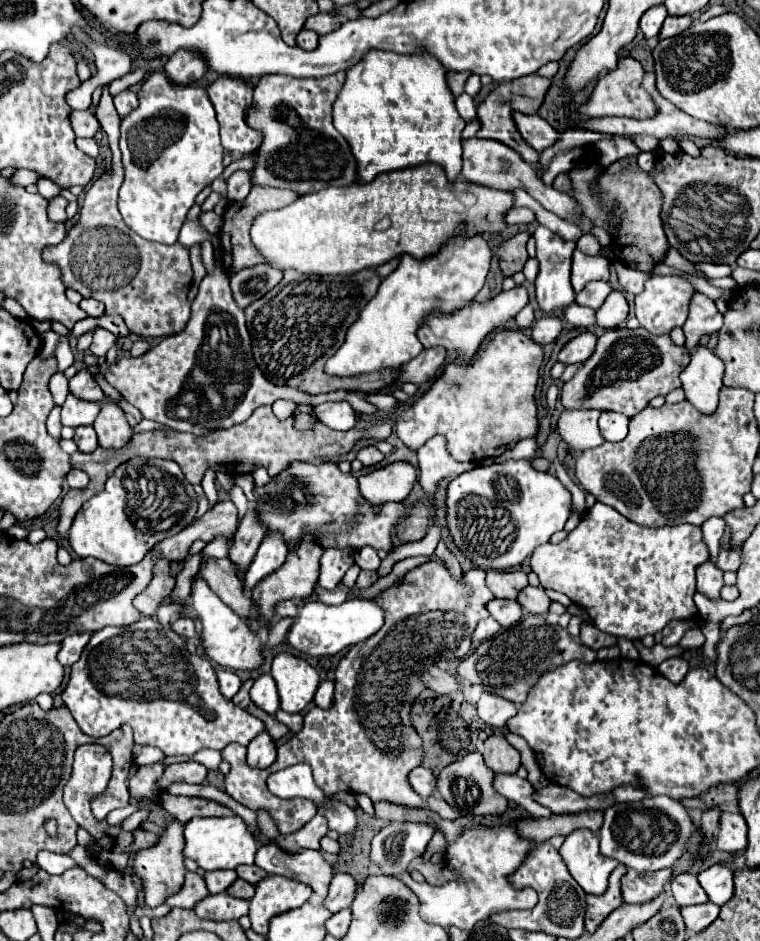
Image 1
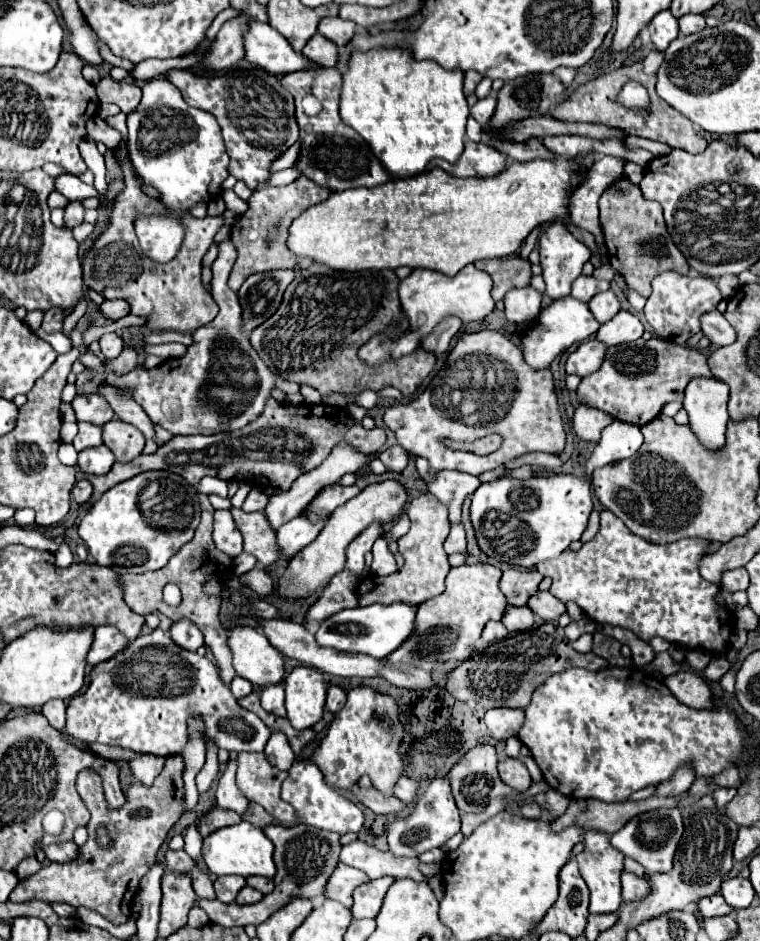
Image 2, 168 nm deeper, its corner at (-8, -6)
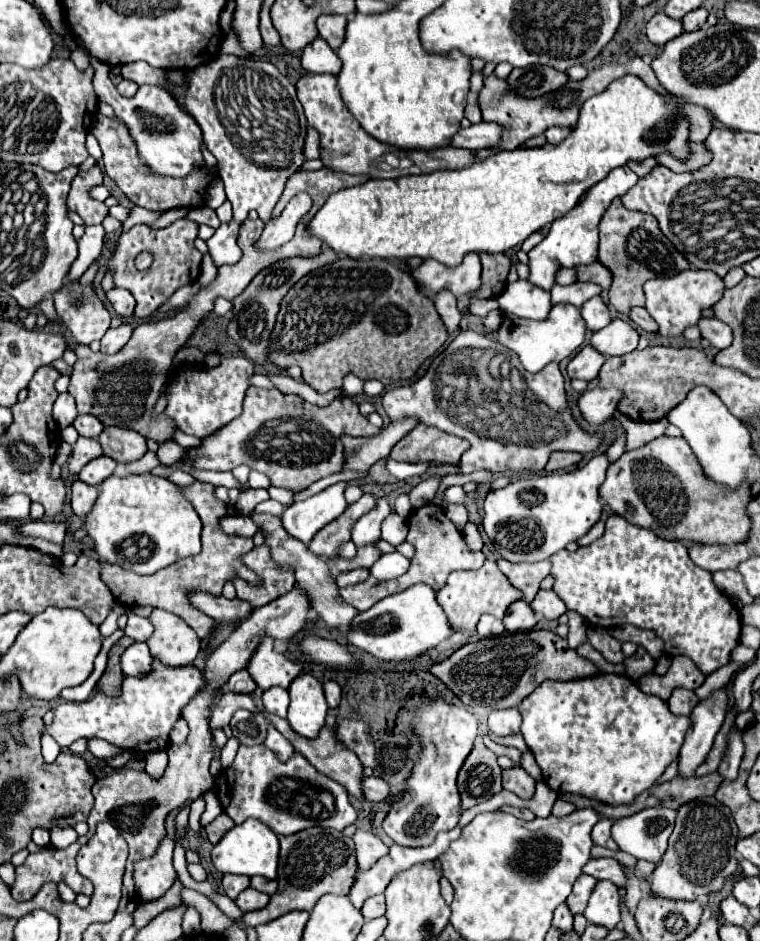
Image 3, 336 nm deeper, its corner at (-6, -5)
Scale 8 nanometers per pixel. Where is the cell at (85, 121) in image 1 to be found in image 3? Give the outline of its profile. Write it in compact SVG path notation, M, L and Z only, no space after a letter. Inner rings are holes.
M96 114L94 122L90 126L90 134L98 140L98 144L102 148L102 154L104 154L102 162L104 162L106 174L116 182L116 186L134 204L148 208L148 210L172 210L178 206L204 206L208 182L214 178L214 176L208 176L204 164L200 168L196 168L196 172L192 172L192 176L188 176L184 180L152 176L152 172L148 172L148 168L144 168L144 164L140 164L140 158L136 158L136 146L132 144L132 138L128 136L128 128L124 128L124 122Z

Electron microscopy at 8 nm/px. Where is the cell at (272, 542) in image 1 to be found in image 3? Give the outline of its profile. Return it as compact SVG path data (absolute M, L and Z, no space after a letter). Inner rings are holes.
M346 482L332 484L326 490L286 508L280 516L284 530L292 538L308 544L318 530L322 530L346 510L348 504L344 500L344 488Z

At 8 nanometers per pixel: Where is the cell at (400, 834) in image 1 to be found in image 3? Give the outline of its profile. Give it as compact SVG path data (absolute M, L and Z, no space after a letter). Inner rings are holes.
M432 702L422 708L414 718L416 732L420 736L420 760L408 778L404 798L392 804L386 820L384 832L400 846L428 846L434 842L438 832L446 832L458 826L460 820L460 794L456 788L456 776L460 764L472 750L472 742L478 736L478 722L472 712L446 704Z

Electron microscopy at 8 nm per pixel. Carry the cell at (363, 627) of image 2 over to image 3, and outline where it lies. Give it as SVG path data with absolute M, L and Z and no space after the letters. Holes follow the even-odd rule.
M416 584L400 594L392 594L376 602L372 608L358 612L344 632L346 642L358 650L364 650L380 660L412 660L424 654L428 648L440 644L452 634L444 610L436 604L436 592L426 584Z

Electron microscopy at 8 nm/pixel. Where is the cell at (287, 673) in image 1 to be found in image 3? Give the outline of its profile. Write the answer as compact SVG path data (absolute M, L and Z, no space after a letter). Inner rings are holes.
M300 674L288 688L290 692L290 708L288 722L294 732L306 738L316 738L320 728L324 726L324 718L328 712L322 684L310 676Z

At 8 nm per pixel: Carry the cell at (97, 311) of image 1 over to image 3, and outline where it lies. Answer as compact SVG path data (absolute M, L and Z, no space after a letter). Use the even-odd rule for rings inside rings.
M112 288L108 294L108 300L114 308L114 312L122 318L128 318L134 314L134 298L128 290L120 290L120 288Z

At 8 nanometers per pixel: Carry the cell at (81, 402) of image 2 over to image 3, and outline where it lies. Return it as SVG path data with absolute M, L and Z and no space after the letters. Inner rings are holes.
M78 414L72 426L78 430L80 436L88 436L88 438L98 438L98 434L104 428L104 424L92 414Z

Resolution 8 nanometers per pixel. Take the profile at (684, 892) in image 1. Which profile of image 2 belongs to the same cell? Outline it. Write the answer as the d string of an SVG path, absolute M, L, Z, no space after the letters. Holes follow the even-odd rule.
M720 893L700 899L698 911L704 917L720 917L720 915L732 915L734 913L734 909L730 909L730 905L726 905L726 901L724 901L724 897Z

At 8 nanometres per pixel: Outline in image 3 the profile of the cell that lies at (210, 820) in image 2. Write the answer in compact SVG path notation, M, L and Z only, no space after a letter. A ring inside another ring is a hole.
M220 814L220 816L216 816L204 830L206 830L206 836L208 836L208 840L212 842L212 844L216 844L230 828L234 828L234 822L230 820L230 816L228 814Z

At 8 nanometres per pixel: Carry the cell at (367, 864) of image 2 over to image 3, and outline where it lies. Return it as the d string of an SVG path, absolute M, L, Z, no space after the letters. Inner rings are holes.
M358 830L354 834L354 844L356 844L356 864L360 870L372 868L382 856L388 854L388 848L372 832Z

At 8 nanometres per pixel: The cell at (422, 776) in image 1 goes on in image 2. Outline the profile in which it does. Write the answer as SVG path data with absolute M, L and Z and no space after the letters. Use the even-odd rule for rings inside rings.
M402 777L402 779L398 779L398 783L394 785L394 797L400 799L402 803L414 801L416 793L418 793L418 781L414 781L414 779Z

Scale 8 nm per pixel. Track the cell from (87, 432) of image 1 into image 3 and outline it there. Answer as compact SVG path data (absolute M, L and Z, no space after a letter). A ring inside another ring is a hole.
M98 456L96 460L90 460L90 464L86 464L86 466L80 470L78 478L80 478L82 482L86 482L86 484L98 486L98 484L102 484L108 476L112 476L114 468L116 468L116 462L114 462L112 458L108 458L108 456Z

